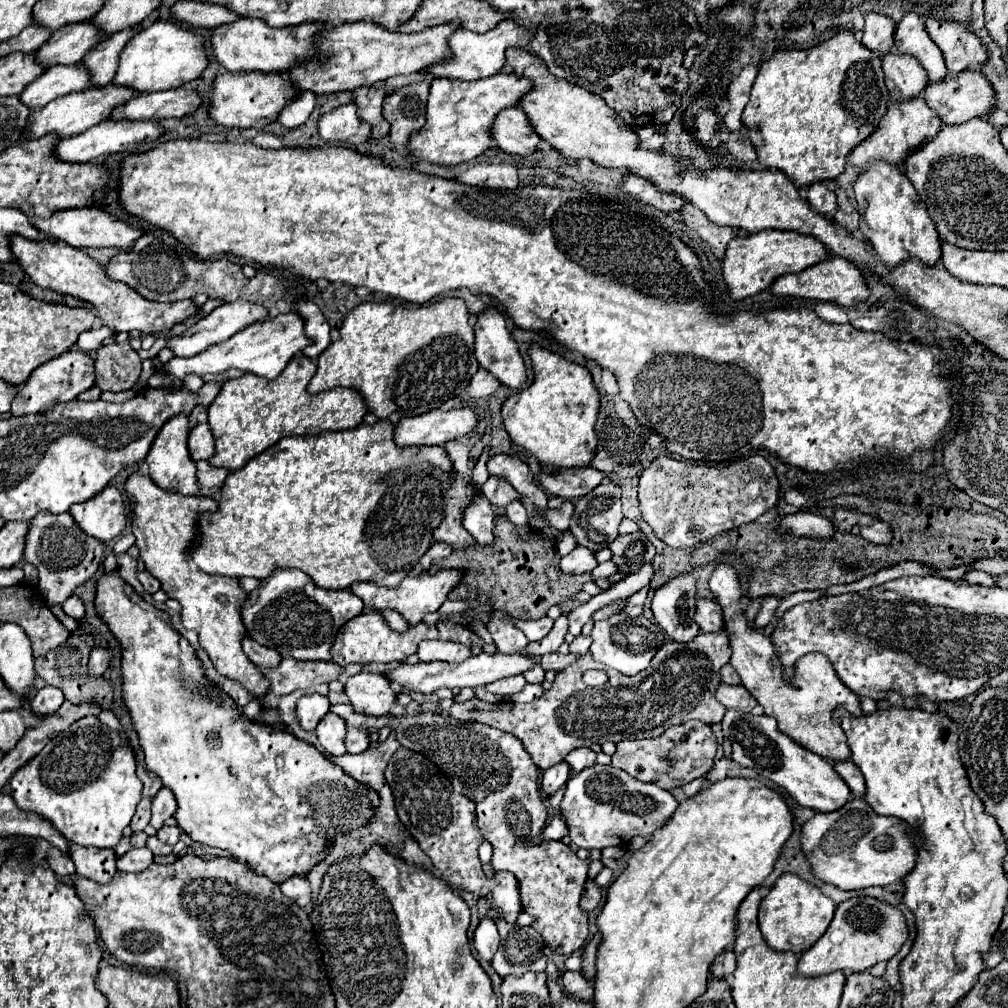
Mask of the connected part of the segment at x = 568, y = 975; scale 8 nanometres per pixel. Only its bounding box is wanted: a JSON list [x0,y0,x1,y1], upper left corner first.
[562,971,594,1001]

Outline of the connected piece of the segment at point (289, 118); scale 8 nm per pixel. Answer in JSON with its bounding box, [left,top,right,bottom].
[277,92,316,128]

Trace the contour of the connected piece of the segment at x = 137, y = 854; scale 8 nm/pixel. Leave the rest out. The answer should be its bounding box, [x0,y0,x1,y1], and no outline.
[116,848,154,872]

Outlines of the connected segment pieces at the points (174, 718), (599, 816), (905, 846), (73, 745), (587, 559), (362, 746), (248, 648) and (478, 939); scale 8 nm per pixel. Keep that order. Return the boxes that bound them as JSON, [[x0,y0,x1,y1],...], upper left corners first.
[[94,572,374,884],[560,764,678,850],[800,798,918,890],[10,716,142,848],[560,546,598,574],[346,726,370,754],[242,638,282,668],[472,916,500,958]]

